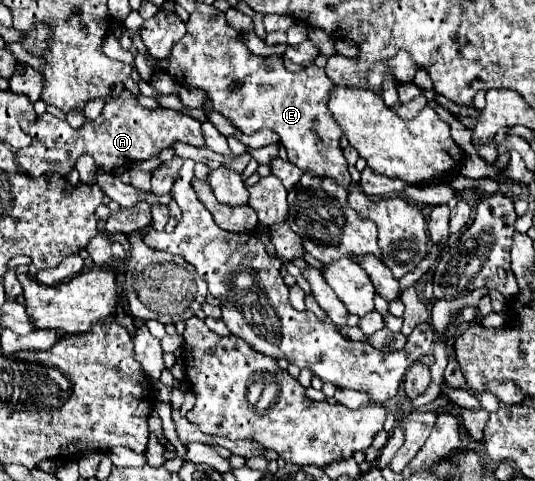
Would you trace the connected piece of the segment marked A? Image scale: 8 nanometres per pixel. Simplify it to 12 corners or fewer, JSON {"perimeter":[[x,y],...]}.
{"perimeter":[[124,89],[74,129],[50,113],[22,121],[30,177],[66,175],[82,153],[112,171],[174,139],[204,145],[200,123],[146,109]]}

